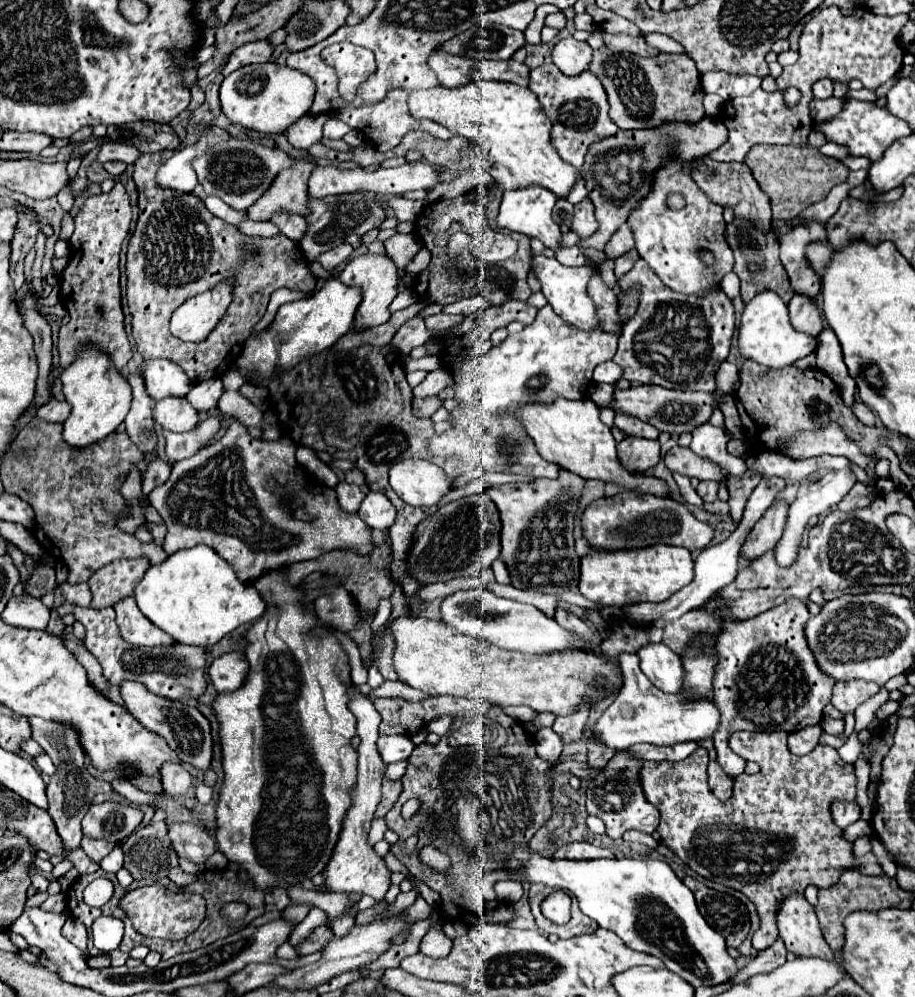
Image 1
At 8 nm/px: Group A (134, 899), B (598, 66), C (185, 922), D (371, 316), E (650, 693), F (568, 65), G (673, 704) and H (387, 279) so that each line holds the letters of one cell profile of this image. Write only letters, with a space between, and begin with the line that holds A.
A C
B
D H
E G
F

